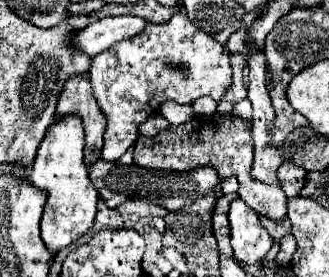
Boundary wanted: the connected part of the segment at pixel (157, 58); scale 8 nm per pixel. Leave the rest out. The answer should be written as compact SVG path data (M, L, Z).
M168 23L146 27L136 39L118 43L116 47L110 47L108 51L92 57L90 67L90 83L94 97L98 101L100 111L108 119L108 127L104 133L104 159L106 161L118 161L124 151L128 151L136 139L140 125L154 115L164 101L176 101L180 105L192 105L202 95L212 95L216 101L220 99L222 91L226 91L230 81L230 59L226 53L222 53L220 47L204 47L204 41L200 43L176 43L176 39L168 39Z

